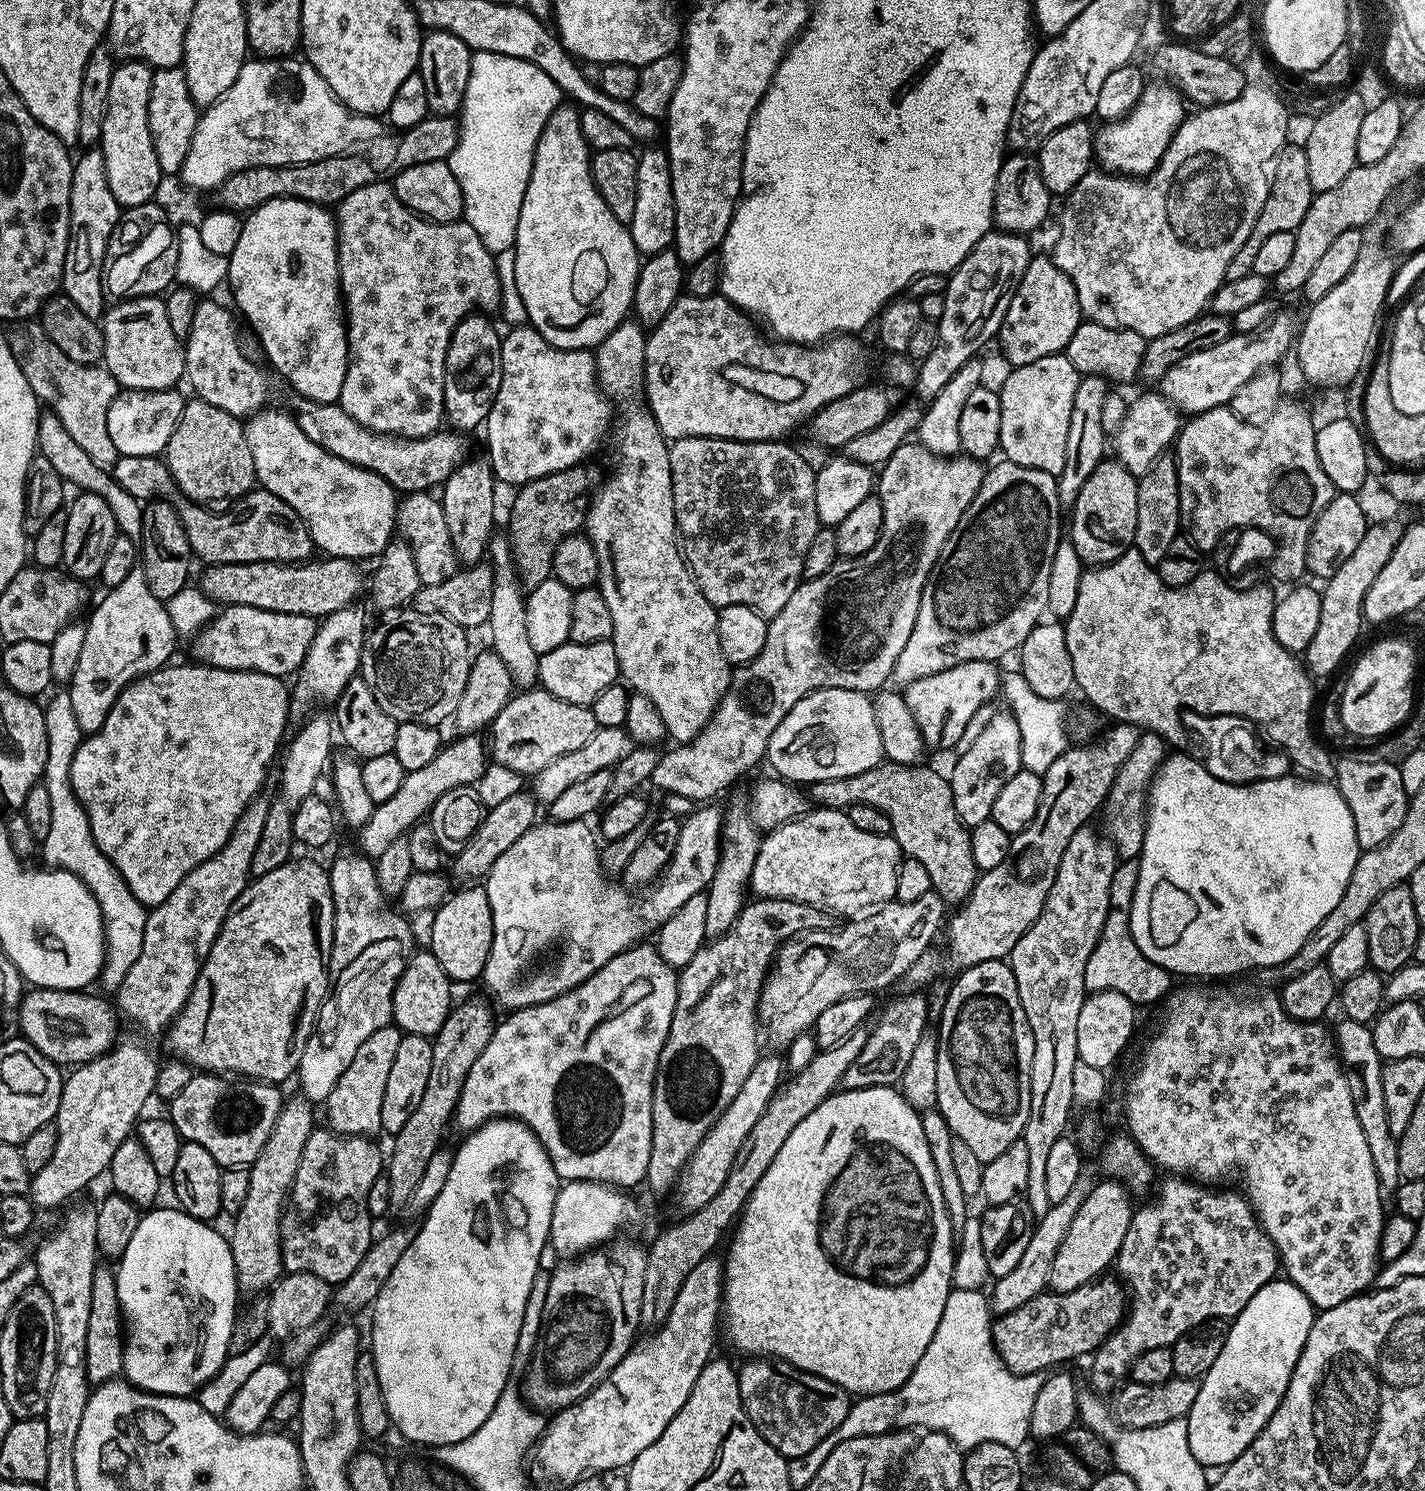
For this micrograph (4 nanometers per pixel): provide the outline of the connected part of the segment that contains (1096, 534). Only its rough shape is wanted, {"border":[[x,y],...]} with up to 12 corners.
{"border":[[1106,458],[1070,505],[1085,565],[1132,544],[1137,477]]}

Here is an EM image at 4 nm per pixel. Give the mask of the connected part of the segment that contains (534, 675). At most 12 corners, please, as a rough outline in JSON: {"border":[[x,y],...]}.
{"border":[[488,545],[498,570],[486,625],[513,685],[537,687],[541,653],[526,630],[513,545]]}

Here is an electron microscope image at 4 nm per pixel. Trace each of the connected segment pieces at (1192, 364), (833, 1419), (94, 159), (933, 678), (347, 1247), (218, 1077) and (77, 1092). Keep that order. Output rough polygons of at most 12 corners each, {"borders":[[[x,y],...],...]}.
{"borders":[[[1273,315],[1170,366],[1158,391],[1195,414],[1231,405],[1279,365],[1294,324]],[[785,1360],[736,1377],[758,1434],[785,1458],[842,1426],[850,1393]],[[99,147],[72,165],[63,295],[99,321],[120,203]],[[991,660],[903,689],[929,749],[952,748],[1001,691]],[[313,1127],[280,1219],[285,1273],[335,1286],[374,1239],[376,1142]],[[196,1074],[172,1125],[221,1169],[262,1154],[285,1097],[267,1080]],[[123,1040],[67,1073],[37,1209],[103,1177],[153,1099],[158,1059]]]}

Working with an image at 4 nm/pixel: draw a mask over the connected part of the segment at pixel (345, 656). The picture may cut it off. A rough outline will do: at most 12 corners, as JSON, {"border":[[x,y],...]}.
{"border":[[360,606],[334,610],[290,692],[293,713],[334,702],[357,679],[366,639]]}

